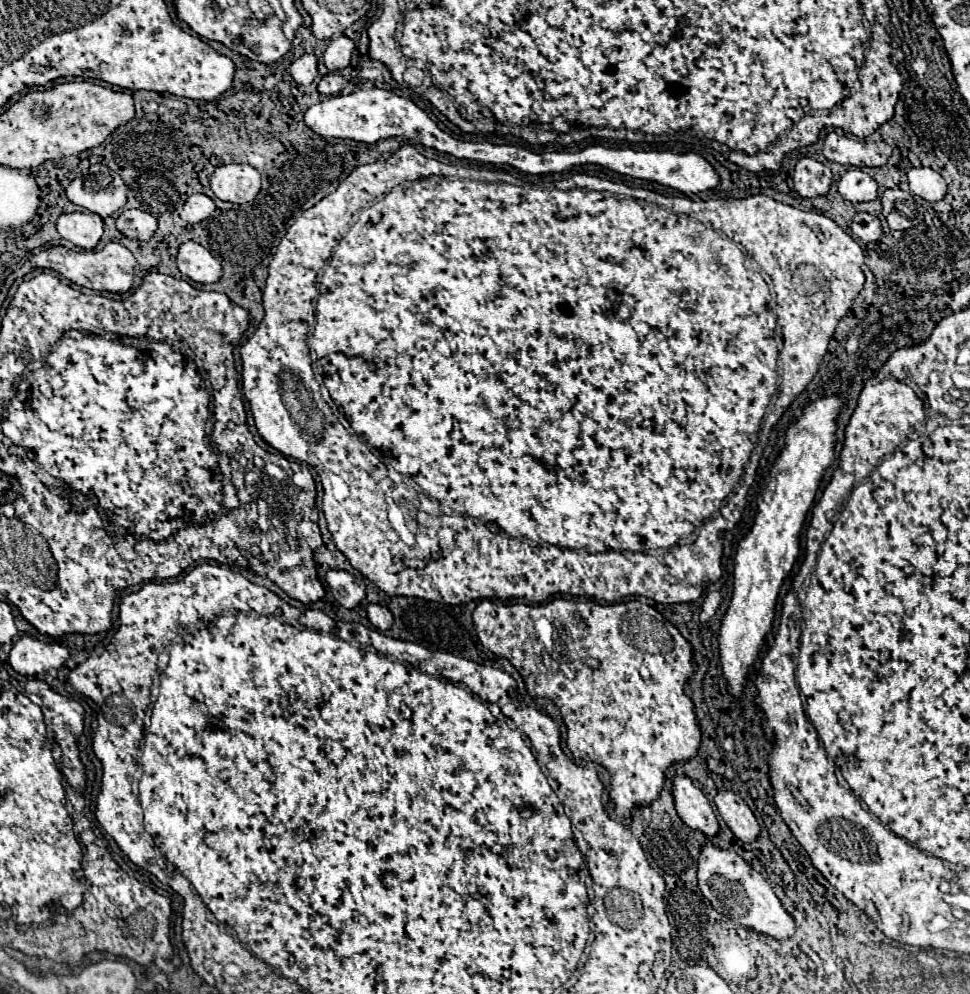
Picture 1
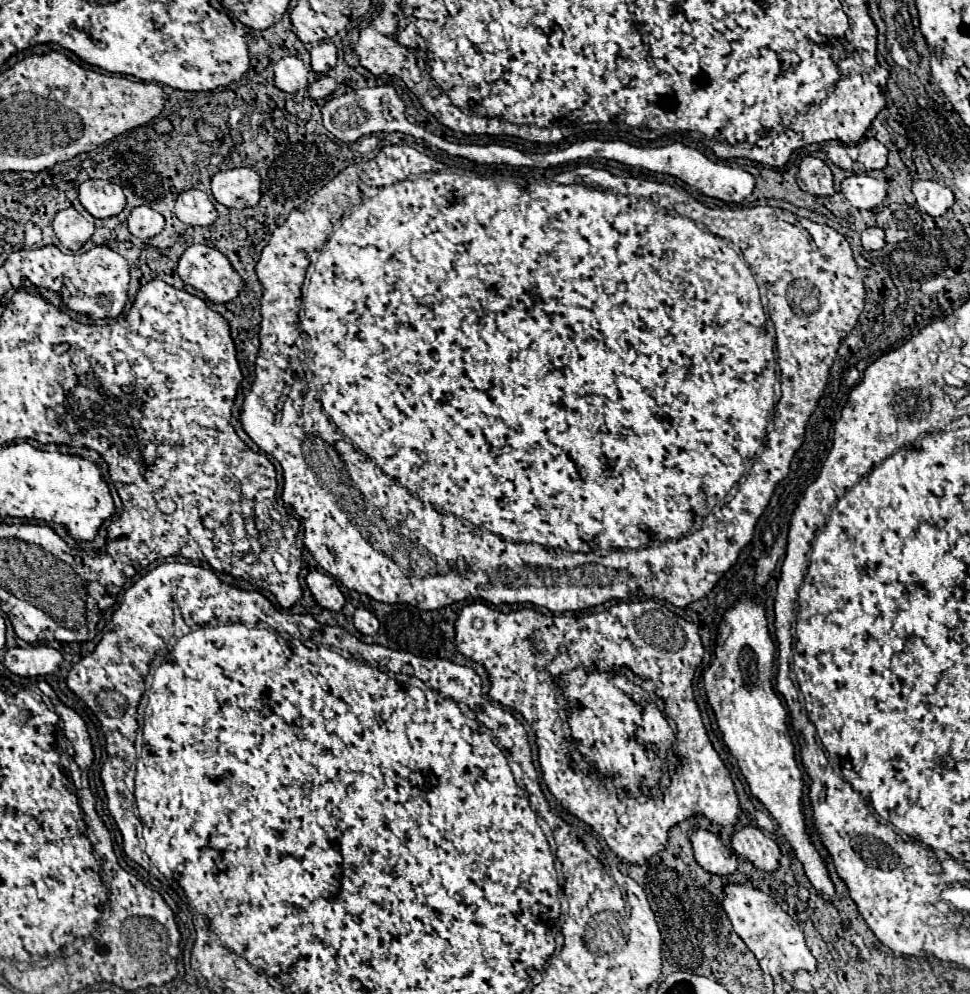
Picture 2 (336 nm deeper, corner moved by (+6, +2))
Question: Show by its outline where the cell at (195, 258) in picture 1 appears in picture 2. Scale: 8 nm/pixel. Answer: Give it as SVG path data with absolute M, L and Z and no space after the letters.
M189 245L179 259L179 277L193 285L213 303L235 299L243 287L241 277L231 267L229 259L207 245Z

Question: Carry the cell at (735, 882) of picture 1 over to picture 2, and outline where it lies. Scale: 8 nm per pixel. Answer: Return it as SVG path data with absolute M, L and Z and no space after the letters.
M727 883L723 887L723 909L733 925L733 931L745 941L745 945L757 957L761 969L769 975L781 975L783 971L795 973L799 969L815 971L815 957L805 945L803 931L795 919L791 919L771 895L739 883Z

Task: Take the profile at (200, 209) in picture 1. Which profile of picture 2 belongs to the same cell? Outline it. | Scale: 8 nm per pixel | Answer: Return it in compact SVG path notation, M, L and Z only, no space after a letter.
M199 189L179 193L179 197L175 201L175 215L185 225L207 227L217 221L217 211L215 211L209 195Z

